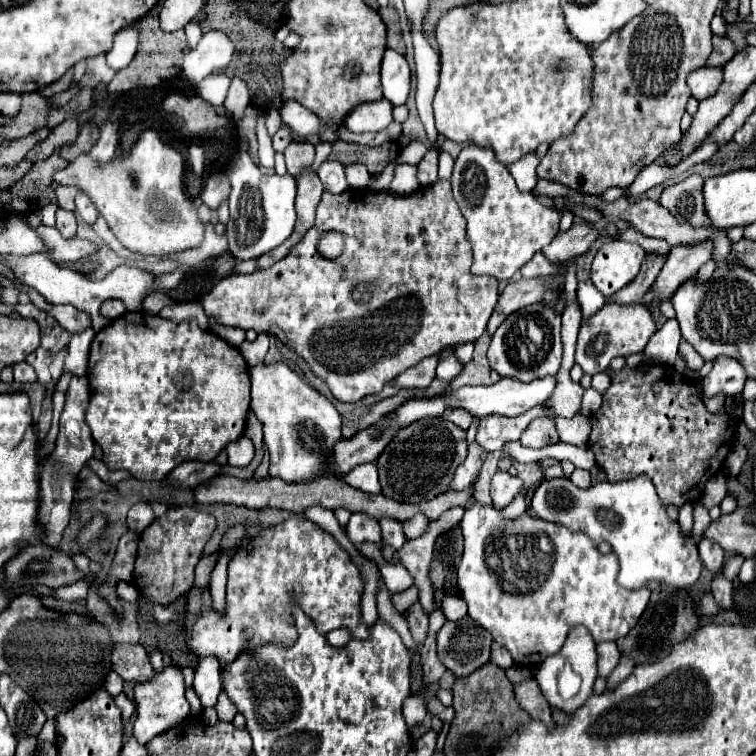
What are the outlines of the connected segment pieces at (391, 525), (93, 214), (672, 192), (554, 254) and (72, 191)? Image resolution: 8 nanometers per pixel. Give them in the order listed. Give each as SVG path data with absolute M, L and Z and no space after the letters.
M380 517L378 523L380 523L380 529L382 529L384 543L392 545L398 551L404 545L404 541L406 541L406 537L402 533L402 525L398 521L394 521L392 517Z
M84 193L78 195L78 201L76 201L76 213L78 213L86 223L90 223L90 225L92 225L92 223L96 221L96 217L98 217L98 211L96 211L94 203L92 203L90 197L84 195Z
M690 175L680 183L666 187L662 191L660 203L678 221L686 221L694 227L710 227L710 221L706 221L706 213L702 209L702 185L704 179L700 175Z
M586 221L584 223L574 223L568 231L560 231L554 237L554 241L550 245L546 245L546 249L542 249L542 251L550 261L566 263L574 257L584 255L600 235L602 235L602 231L594 229Z
M60 185L60 187L56 189L56 203L58 203L58 207L68 209L68 211L74 211L74 199L76 199L76 195L78 195L80 191L82 191L80 187Z

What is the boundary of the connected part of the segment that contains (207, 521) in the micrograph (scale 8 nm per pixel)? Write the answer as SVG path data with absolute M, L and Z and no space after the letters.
M180 505L168 509L140 533L138 557L134 565L134 585L142 589L150 603L166 605L180 595L186 595L194 583L194 567L202 555L206 541L216 527L216 519L194 507Z

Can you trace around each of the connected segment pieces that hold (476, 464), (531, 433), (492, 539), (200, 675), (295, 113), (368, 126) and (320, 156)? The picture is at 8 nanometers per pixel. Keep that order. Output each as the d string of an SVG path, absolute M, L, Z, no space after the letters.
M472 443L472 445L468 447L468 457L466 457L466 461L456 469L454 479L452 479L450 485L448 485L448 491L462 491L462 489L466 489L466 487L472 483L474 475L480 471L480 467L482 467L482 463L484 463L484 457L486 457L486 453L484 453L476 443Z
M540 417L540 419L534 419L526 431L522 433L520 437L520 443L524 447L532 447L532 449L540 449L540 447L546 447L550 443L558 443L558 431L556 431L556 423L554 419L550 417Z
M472 503L466 507L466 513L460 521L460 529L462 529L462 537L464 537L464 553L462 553L462 561L458 565L458 585L462 587L462 599L466 601L468 605L468 615L478 621L484 629L490 631L490 635L494 637L494 641L498 641L500 645L504 645L514 663L516 665L522 665L522 667L538 667L548 655L554 655L558 653L558 649L564 645L566 641L566 635L572 627L576 625L584 625L590 629L594 641L616 641L620 637L624 637L630 629L634 629L634 625L638 623L638 617L642 615L642 611L646 609L648 605L648 599L650 599L650 589L648 587L642 587L642 589L622 589L616 581L618 577L618 557L614 557L616 553L606 553L602 555L598 551L598 547L594 545L594 541L586 535L586 533L576 533L576 531L570 531L566 529L564 525L554 525L554 523L546 523L538 517L528 517L528 513L516 517L516 519L504 519L504 515L496 509L496 507L488 507L488 505L482 505L482 503Z
M204 657L194 669L194 691L202 703L202 707L214 707L218 693L222 691L220 665L216 657Z
M296 101L284 103L284 107L280 109L280 115L282 115L282 121L302 137L314 135L318 133L318 129L322 129L322 121L314 113L308 113L308 109Z
M380 99L376 103L364 103L358 105L348 117L346 125L352 133L364 133L364 131L382 131L392 121L392 105L386 99Z
M319 143L315 146L316 155L312 166L314 172L317 172L321 163L327 159L328 155L332 151L332 145L333 145L332 143Z

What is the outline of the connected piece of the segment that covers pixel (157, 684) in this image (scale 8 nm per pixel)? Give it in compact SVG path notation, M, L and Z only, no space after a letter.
M166 665L160 673L154 673L152 679L138 681L134 687L134 701L136 701L134 737L142 743L148 743L158 733L164 733L170 727L182 723L190 713L190 705L184 697L184 679L180 669L174 665Z

